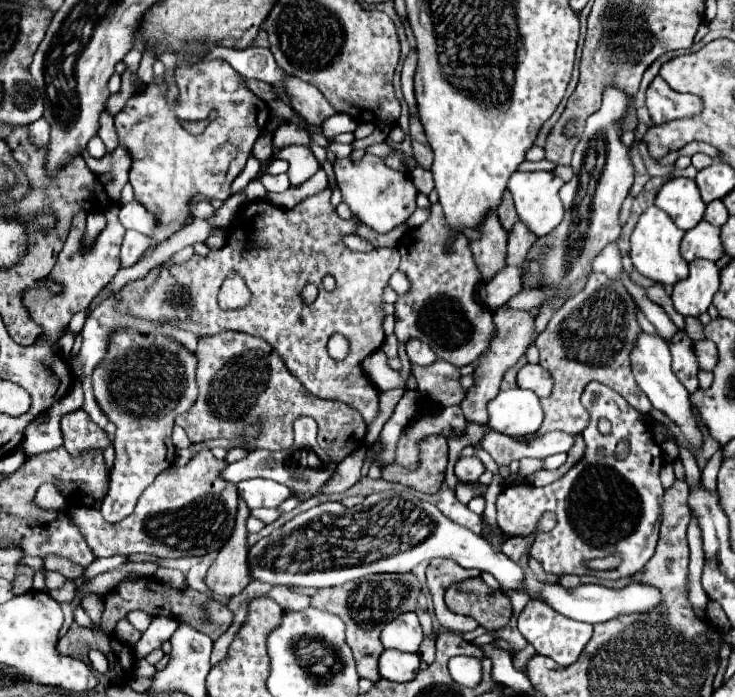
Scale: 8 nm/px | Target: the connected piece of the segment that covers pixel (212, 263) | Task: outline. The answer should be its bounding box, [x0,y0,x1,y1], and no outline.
[114,189,398,425]

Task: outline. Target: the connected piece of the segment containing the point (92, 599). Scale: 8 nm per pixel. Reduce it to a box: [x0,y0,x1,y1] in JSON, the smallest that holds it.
[82,593,104,621]

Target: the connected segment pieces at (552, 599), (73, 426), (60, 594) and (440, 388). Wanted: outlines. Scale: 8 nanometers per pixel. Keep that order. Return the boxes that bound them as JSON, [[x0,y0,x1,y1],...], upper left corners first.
[[540,583,662,625],[62,409,110,455],[48,580,76,601],[410,359,464,405]]

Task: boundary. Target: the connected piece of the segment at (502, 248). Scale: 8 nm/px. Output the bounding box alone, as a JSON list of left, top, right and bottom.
[470,211,508,279]

